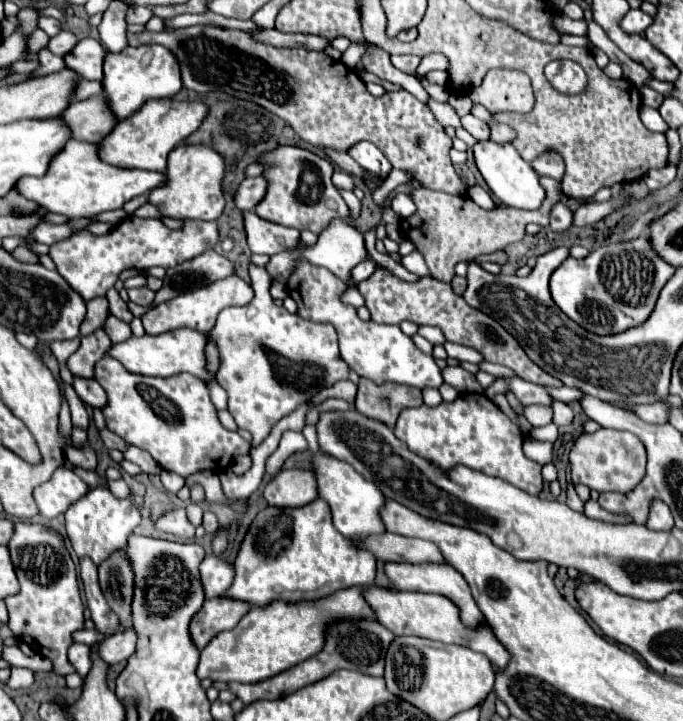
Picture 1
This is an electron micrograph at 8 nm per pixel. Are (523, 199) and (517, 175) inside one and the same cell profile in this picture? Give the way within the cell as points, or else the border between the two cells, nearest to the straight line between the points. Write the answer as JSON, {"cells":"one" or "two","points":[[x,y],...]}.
{"cells":"one","points":[[521,187]]}

